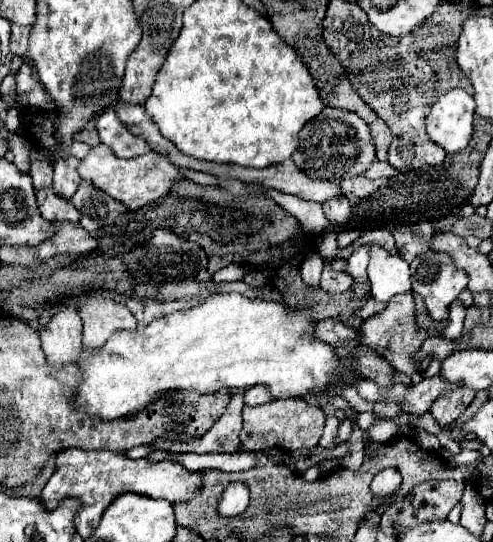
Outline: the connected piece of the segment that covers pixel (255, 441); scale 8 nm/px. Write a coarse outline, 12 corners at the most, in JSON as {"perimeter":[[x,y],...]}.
{"perimeter":[[304,399],[244,407],[248,451],[318,445],[326,421]]}

